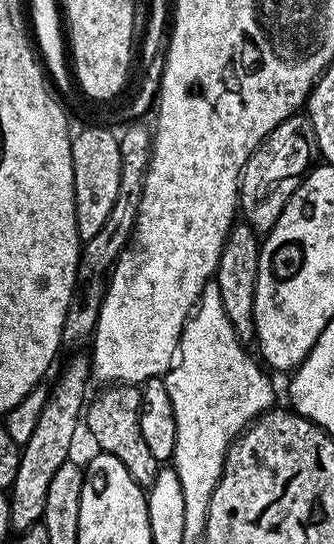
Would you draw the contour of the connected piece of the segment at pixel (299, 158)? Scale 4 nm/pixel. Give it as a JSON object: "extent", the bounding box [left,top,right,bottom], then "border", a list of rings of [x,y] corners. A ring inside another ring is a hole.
{"extent":[238,114,317,234],"border":[[[295,114],[280,122],[280,126],[276,126],[276,130],[272,130],[260,146],[256,146],[242,171],[242,183],[238,185],[241,215],[255,232],[265,234],[276,226],[288,198],[298,189],[303,176],[315,163],[317,147],[312,122],[306,114]]]}

